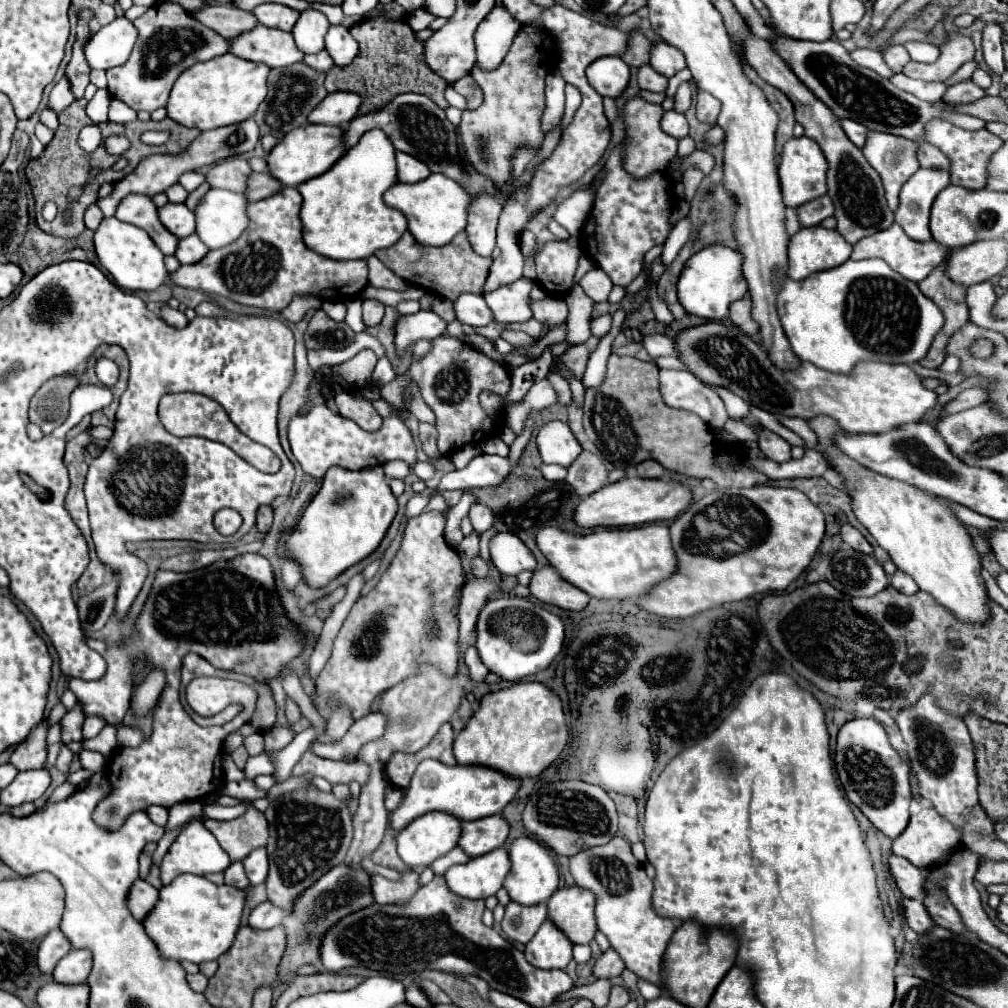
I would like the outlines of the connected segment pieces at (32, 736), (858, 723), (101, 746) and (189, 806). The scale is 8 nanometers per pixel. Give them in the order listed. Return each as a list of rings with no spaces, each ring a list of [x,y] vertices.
[[[47,721],[39,723],[37,729],[33,729],[29,733],[29,737],[17,745],[9,757],[9,763],[17,769],[17,771],[31,771],[31,769],[41,769],[47,757],[47,743],[45,743],[45,735],[47,735]]]
[[[877,719],[847,721],[837,735],[835,767],[849,801],[855,803],[865,813],[865,817],[887,837],[899,837],[909,825],[909,803],[913,795],[909,767],[891,747],[885,727]]]
[[[105,725],[97,737],[93,737],[93,739],[83,739],[81,745],[83,745],[83,749],[91,749],[91,751],[99,751],[99,753],[107,755],[107,753],[111,753],[111,751],[117,749],[115,731],[117,731],[117,727]]]
[[[185,801],[185,803],[173,805],[169,809],[169,823],[167,825],[173,827],[173,829],[177,829],[177,827],[181,827],[183,823],[187,823],[191,819],[203,817],[203,821],[205,821],[207,817],[201,811],[203,811],[203,805],[199,801]]]

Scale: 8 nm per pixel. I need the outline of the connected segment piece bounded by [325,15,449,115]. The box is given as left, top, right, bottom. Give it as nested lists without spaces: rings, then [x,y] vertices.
[[[373,17],[369,21],[361,21],[349,29],[349,33],[359,43],[359,55],[349,67],[333,67],[325,79],[325,89],[333,91],[351,91],[361,97],[359,115],[367,115],[383,109],[389,101],[393,101],[401,93],[421,93],[435,101],[441,109],[447,109],[445,87],[447,81],[439,77],[425,65],[425,41],[415,37],[415,31],[407,25],[407,19],[391,19],[391,17]]]

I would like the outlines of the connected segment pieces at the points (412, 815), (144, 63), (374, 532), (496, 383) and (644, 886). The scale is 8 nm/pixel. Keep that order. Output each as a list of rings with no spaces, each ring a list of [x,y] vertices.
[[[425,759],[417,767],[409,787],[405,789],[403,801],[391,813],[391,829],[399,833],[417,817],[433,811],[449,813],[459,821],[483,819],[483,817],[501,813],[501,809],[513,799],[517,789],[519,789],[517,779],[505,777],[503,773],[497,773],[487,767],[463,767],[463,765],[447,767],[435,759]]]
[[[161,3],[151,7],[145,15],[133,21],[139,37],[127,59],[127,63],[107,69],[109,93],[127,103],[133,111],[155,111],[167,105],[171,87],[175,79],[199,61],[209,61],[213,57],[227,53],[227,39],[213,33],[205,25],[193,21],[187,11],[175,3]]]
[[[329,467],[319,493],[307,505],[295,531],[287,539],[289,555],[303,565],[303,577],[313,587],[325,587],[347,567],[373,553],[397,513],[397,499],[391,493],[383,467],[349,471]]]
[[[445,335],[437,337],[431,353],[427,353],[417,363],[417,371],[413,371],[413,367],[411,367],[409,375],[417,383],[425,403],[435,413],[435,425],[439,431],[437,449],[441,455],[453,453],[465,445],[479,445],[483,439],[493,435],[493,423],[497,427],[503,425],[505,409],[509,409],[513,405],[511,401],[505,403],[503,411],[497,413],[495,417],[485,413],[485,409],[481,407],[479,395],[483,391],[489,391],[489,393],[495,393],[499,397],[505,397],[511,389],[509,369],[505,365],[497,363],[495,359],[489,359],[481,351],[469,347],[469,343],[459,341],[459,339],[451,339]]]
[[[615,835],[605,845],[581,849],[569,857],[569,871],[579,887],[589,889],[595,895],[597,929],[609,939],[617,955],[623,957],[627,969],[637,977],[661,985],[661,959],[677,923],[655,915],[651,907],[653,881],[647,877],[643,865],[633,857],[631,845],[623,837]]]

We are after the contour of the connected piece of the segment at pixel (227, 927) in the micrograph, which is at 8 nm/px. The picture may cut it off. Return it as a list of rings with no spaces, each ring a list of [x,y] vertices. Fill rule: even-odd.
[[[179,875],[171,885],[159,889],[159,899],[141,925],[163,959],[203,963],[217,959],[231,947],[241,923],[243,903],[245,891],[241,889],[215,885],[199,875]]]

